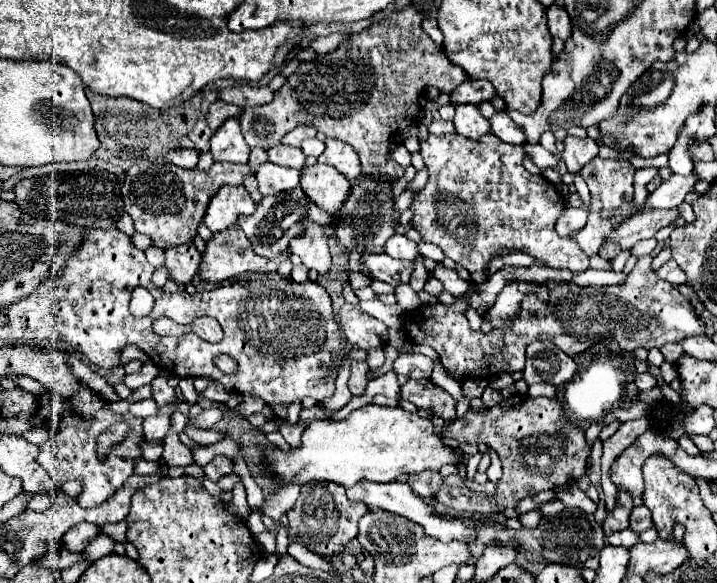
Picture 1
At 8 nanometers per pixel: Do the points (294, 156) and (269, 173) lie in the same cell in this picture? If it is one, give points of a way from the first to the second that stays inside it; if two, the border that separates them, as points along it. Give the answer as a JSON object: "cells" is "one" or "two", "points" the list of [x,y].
{"cells":"two","points":[[268,161],[280,166],[295,168],[296,170],[301,171]]}

